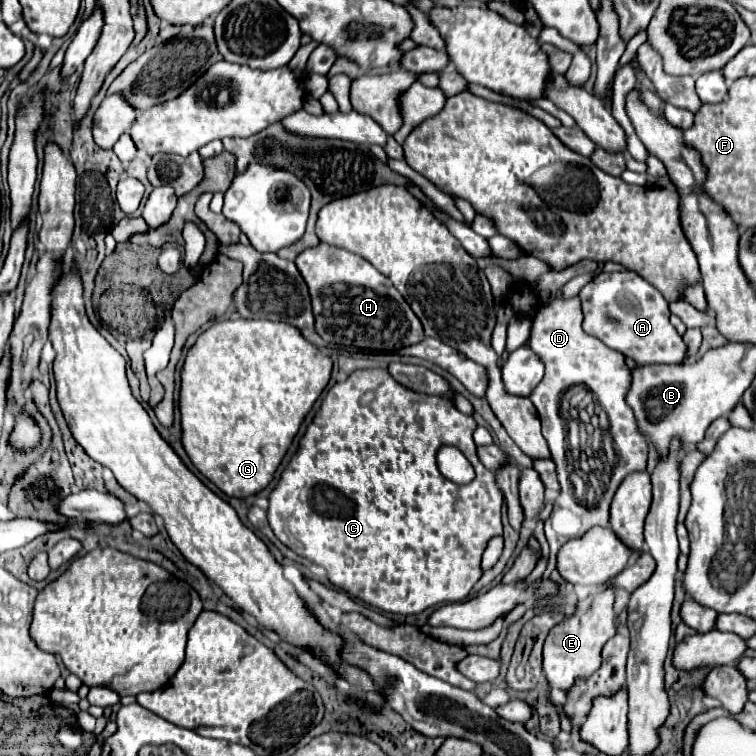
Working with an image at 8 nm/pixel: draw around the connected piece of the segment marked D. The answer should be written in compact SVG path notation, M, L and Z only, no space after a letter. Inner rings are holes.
M554 298L550 302L540 304L538 310L536 310L536 316L534 316L530 346L532 346L532 350L536 350L536 354L540 354L542 362L546 366L546 374L544 374L542 382L532 390L530 400L536 406L538 416L542 420L542 434L548 442L550 456L556 464L558 480L560 480L560 486L562 486L560 496L556 498L556 504L554 504L554 512L544 522L546 538L548 538L548 544L550 544L550 564L548 564L548 572L550 572L550 570L554 570L554 558L556 558L560 546L564 546L572 538L580 538L582 534L586 534L594 526L602 526L602 528L610 526L610 502L614 498L616 488L620 486L620 482L628 474L638 472L638 470L646 470L648 440L638 430L634 412L626 404L626 394L628 394L630 384L632 384L632 370L626 366L626 358L620 352L608 350L608 346L604 346L598 338L594 338L594 336L590 336L582 330L582 314L580 314L580 300L578 298L568 298L568 300ZM580 384L596 400L596 412L598 412L590 418L590 426L584 422L584 428L580 428L580 432L588 434L588 438L586 438L588 446L586 448L582 446L582 442L578 442L576 446L570 444L570 426L568 426L568 420L562 414L562 396L572 386L580 386Z

